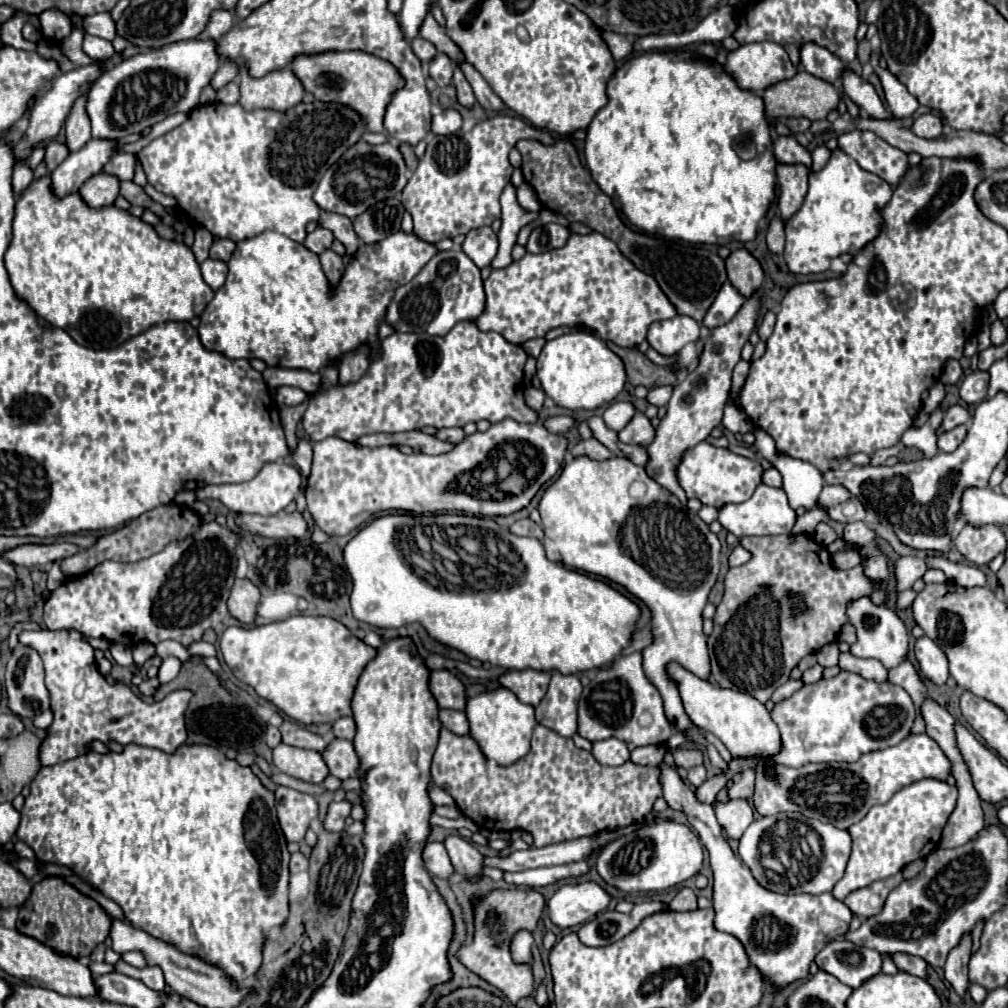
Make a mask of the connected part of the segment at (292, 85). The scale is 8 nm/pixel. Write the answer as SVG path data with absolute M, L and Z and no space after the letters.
M244 68L240 70L240 104L244 110L272 108L286 112L302 102L304 86L290 68L268 72L262 78L250 76Z

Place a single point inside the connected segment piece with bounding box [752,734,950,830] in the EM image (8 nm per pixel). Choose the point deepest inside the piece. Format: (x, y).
(840, 793)

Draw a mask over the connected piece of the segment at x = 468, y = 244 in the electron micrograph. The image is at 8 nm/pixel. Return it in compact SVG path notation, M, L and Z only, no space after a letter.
M476 228L466 234L466 240L462 244L462 250L476 262L476 266L484 268L492 262L498 250L498 238L492 232L492 228Z

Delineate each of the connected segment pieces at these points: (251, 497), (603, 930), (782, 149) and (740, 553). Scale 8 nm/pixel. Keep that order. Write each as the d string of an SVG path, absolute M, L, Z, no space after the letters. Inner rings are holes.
M270 462L266 464L252 480L242 482L242 484L218 484L218 486L204 486L196 490L198 500L208 500L216 498L220 500L226 508L242 512L242 514L262 514L262 516L272 516L280 510L284 510L298 494L300 488L300 472L286 462Z
M648 900L648 902L636 904L630 914L606 910L606 912L600 912L594 920L584 922L578 930L578 936L586 946L610 944L624 938L632 930L636 930L644 918L660 912L662 908L664 904L660 900Z
M778 136L774 142L774 156L780 164L804 164L808 169L812 166L810 152L800 146L794 136Z
M736 546L736 548L732 550L730 558L728 558L728 564L730 564L730 566L742 566L742 564L748 562L748 560L750 560L748 550L744 550L742 546Z

